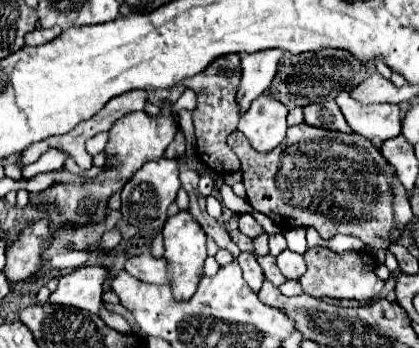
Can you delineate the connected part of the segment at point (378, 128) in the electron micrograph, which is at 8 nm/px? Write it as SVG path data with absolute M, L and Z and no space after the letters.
M341 91L335 101L349 127L373 143L383 143L401 133L401 111L397 105L361 105L349 97L349 91Z

